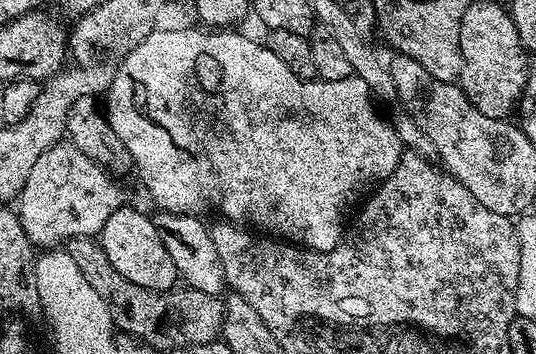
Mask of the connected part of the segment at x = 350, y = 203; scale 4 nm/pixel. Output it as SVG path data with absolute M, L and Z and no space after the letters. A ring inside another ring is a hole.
M202 27L162 28L150 32L124 60L119 62L113 82L105 93L105 111L109 118L109 126L113 126L117 138L125 142L134 171L139 171L148 194L159 203L158 207L164 212L176 212L186 216L204 214L203 212L209 211L210 208L219 208L220 214L223 215L220 217L240 226L250 226L268 237L298 244L313 252L333 250L345 235L349 217L356 207L355 195L359 195L360 198L366 197L372 189L387 180L389 174L393 174L393 170L399 165L399 136L388 121L386 124L379 117L379 112L375 109L377 104L369 86L365 86L365 82L361 82L361 78L353 74L337 82L318 78L297 78L297 74L293 74L293 70L289 70L289 66L285 66L285 62L281 62L281 58L277 58L277 54L273 54L273 50L269 50L266 43L259 41L258 44L257 41L235 32L239 30L204 30Z

